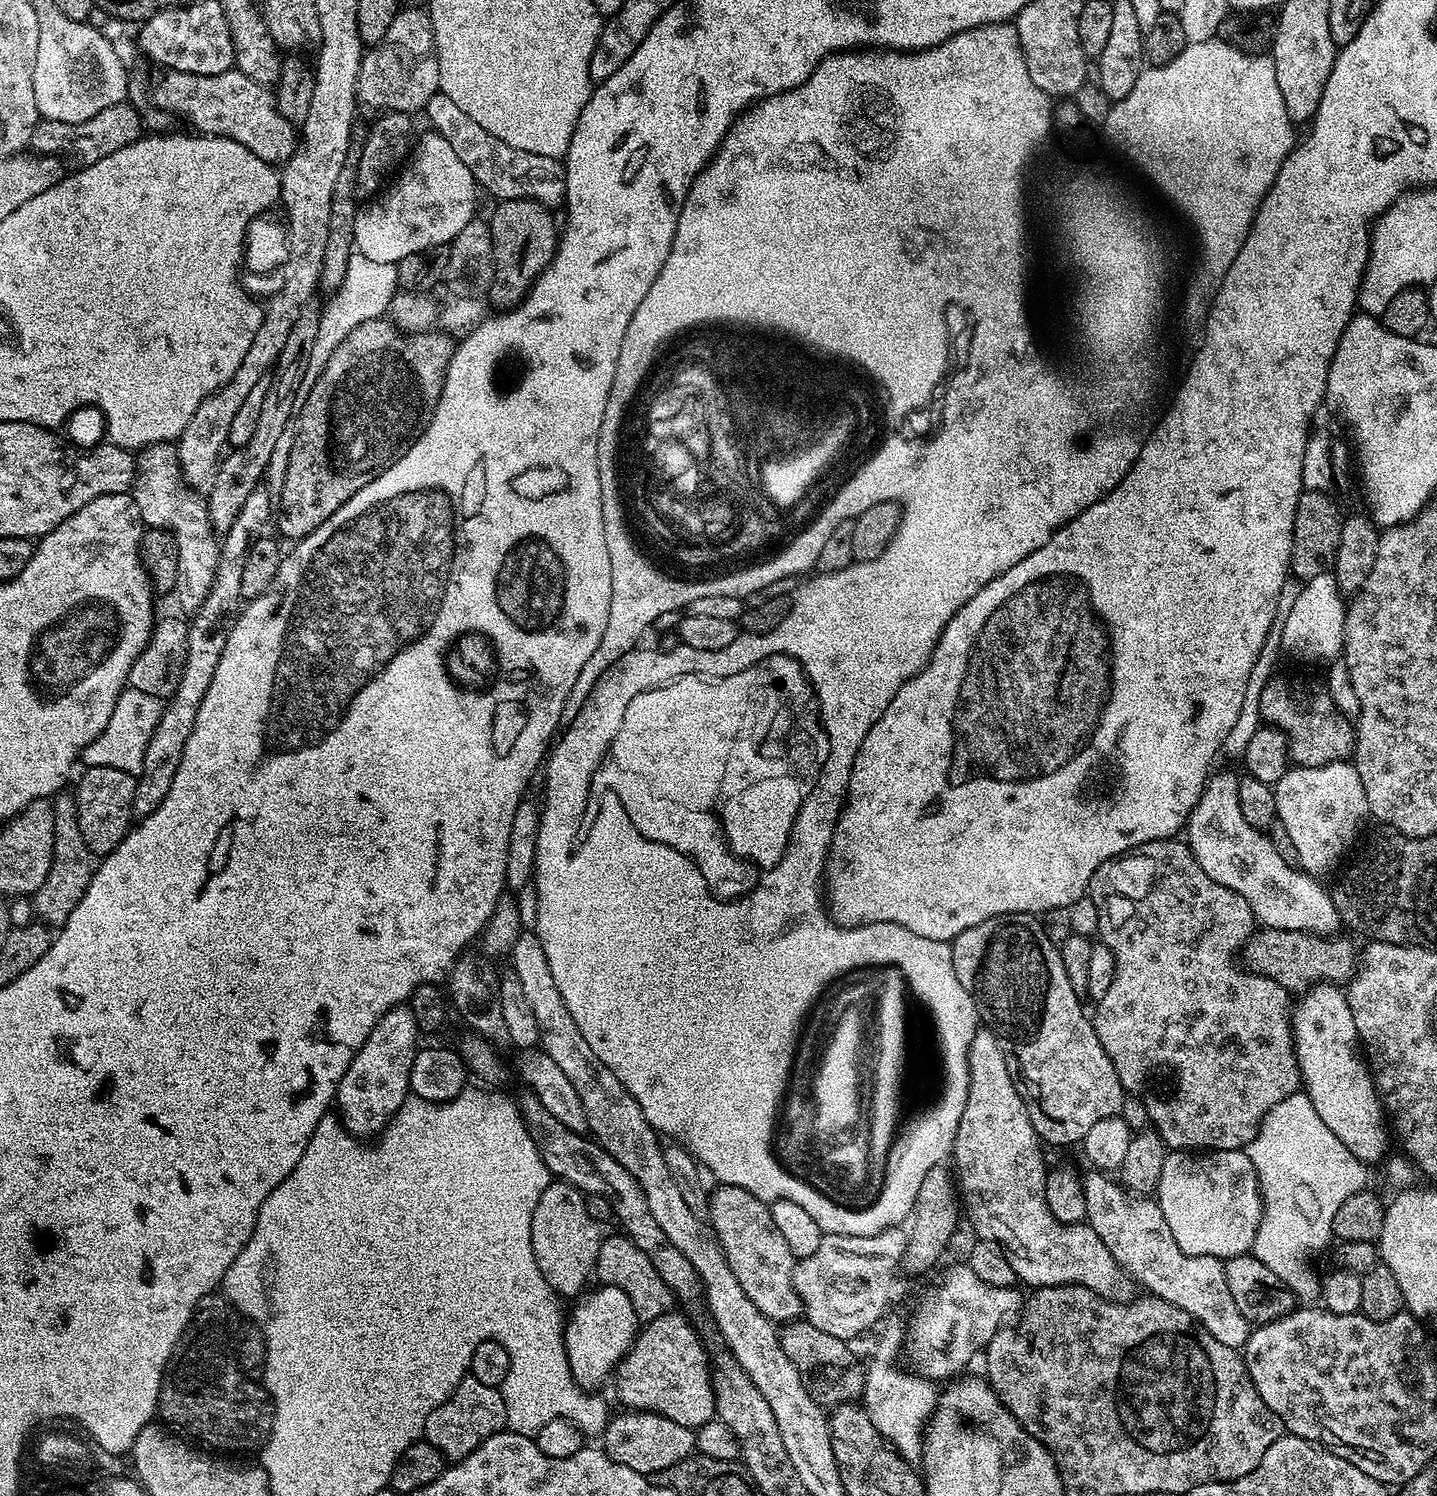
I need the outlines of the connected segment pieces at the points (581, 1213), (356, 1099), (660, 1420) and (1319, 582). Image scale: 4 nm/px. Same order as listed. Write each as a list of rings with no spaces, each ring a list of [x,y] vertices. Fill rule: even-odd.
[[[554,1180],[542,1192],[531,1218],[535,1262],[550,1287],[564,1298],[574,1298],[585,1291],[584,1286],[595,1273],[598,1250],[603,1240],[602,1231],[590,1216],[585,1201],[585,1195],[572,1184]]]
[[[411,1007],[391,1008],[370,1030],[366,1042],[350,1062],[350,1070],[342,1074],[342,1082],[334,1101],[339,1119],[345,1128],[357,1138],[375,1137],[383,1133],[394,1113],[410,1096],[410,1066],[418,1051],[418,1029]]]
[[[624,1410],[621,1413],[621,1416],[613,1415],[609,1419],[602,1433],[603,1451],[607,1452],[614,1462],[630,1466],[630,1470],[651,1477],[693,1455],[696,1446],[696,1434],[693,1429],[678,1426],[678,1422],[670,1422],[670,1418],[653,1412]]]
[[[1331,571],[1318,574],[1318,578],[1303,581],[1292,611],[1286,617],[1286,627],[1282,629],[1281,649],[1300,660],[1331,662],[1337,659],[1344,650],[1345,611],[1345,593],[1340,591]]]

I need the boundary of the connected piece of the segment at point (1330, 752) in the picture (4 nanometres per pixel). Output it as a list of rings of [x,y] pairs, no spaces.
[[[1273,675],[1272,680],[1266,682],[1266,690],[1262,690],[1260,718],[1265,725],[1282,730],[1288,739],[1291,763],[1302,768],[1317,768],[1348,760],[1356,742],[1354,724],[1334,706],[1334,698],[1330,698],[1327,687],[1300,676],[1280,675]]]

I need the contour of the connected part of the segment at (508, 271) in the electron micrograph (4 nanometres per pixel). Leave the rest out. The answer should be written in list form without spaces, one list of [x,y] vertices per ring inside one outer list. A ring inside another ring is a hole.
[[[502,200],[490,215],[492,229],[492,281],[487,301],[498,310],[514,308],[529,290],[532,283],[544,272],[554,258],[558,243],[558,227],[551,211],[536,200]]]

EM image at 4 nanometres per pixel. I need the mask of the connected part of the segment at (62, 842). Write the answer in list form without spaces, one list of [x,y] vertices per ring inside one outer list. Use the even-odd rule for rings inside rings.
[[[72,794],[64,795],[57,795],[52,800],[54,858],[50,862],[50,874],[46,874],[46,882],[42,882],[40,889],[31,897],[35,919],[52,930],[63,928],[70,914],[74,914],[74,906],[82,902],[98,867],[97,857],[92,855],[90,846],[86,846],[86,838],[82,838],[82,830],[78,826],[76,797]]]

